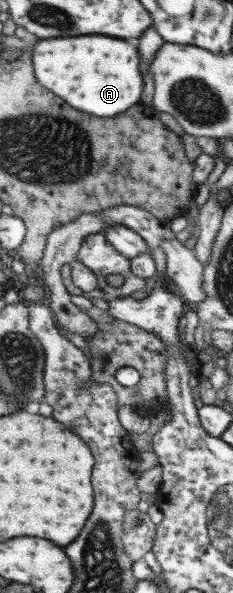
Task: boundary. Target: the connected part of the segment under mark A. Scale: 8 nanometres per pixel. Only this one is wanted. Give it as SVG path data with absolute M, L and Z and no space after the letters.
M91 35L91 37L59 37L59 39L41 39L33 46L36 77L42 84L63 97L69 105L79 111L93 113L97 117L117 117L141 101L144 83L139 71L141 59L135 45L125 39Z

